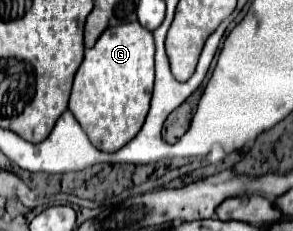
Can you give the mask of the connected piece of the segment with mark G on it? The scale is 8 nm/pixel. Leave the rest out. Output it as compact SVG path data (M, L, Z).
M138 21L106 29L92 49L84 51L84 61L74 77L70 111L92 145L100 151L118 151L142 129L154 83L154 39Z

